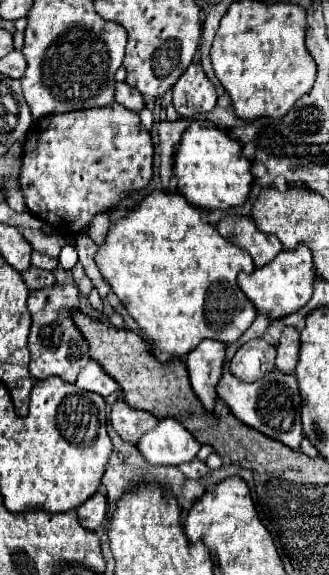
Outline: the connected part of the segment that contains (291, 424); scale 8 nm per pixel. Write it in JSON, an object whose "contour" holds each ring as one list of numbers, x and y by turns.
{"contour":[[224,367,224,377,218,385,220,399,228,405,228,409,248,427,264,433,266,437,278,439,290,449,300,449,302,441,302,423,300,423,300,393,298,393,298,381,296,375,286,375,280,371,268,373,268,377,256,381,256,383,244,383,228,369]]}

